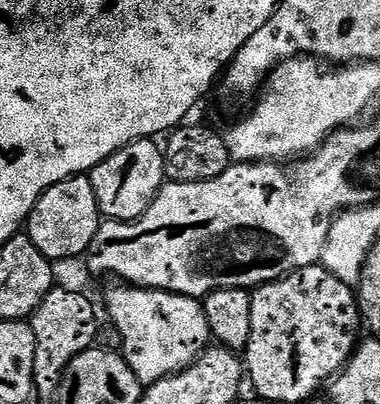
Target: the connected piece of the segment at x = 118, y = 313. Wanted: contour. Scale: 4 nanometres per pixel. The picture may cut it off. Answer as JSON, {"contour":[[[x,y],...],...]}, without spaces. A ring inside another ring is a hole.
{"contour":[[[118,286],[122,287],[114,287],[106,295],[106,307],[110,310],[108,319],[120,329],[121,354],[141,383],[149,385],[191,367],[212,339],[202,303],[197,298],[174,295],[170,291]]]}

